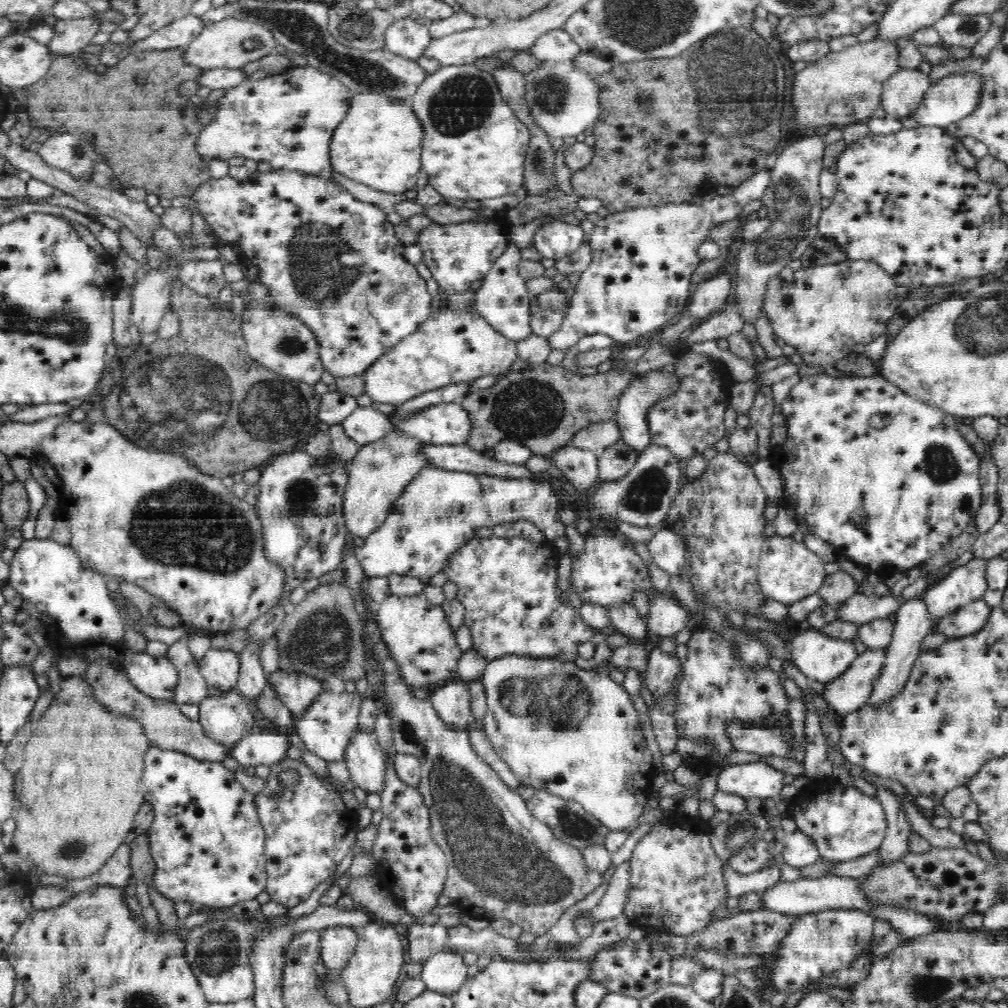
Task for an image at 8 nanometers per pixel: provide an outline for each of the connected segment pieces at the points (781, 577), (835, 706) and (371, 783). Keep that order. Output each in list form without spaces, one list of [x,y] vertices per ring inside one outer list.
[[[771,536],[763,545],[759,564],[756,566],[762,595],[790,609],[791,606],[798,605],[800,600],[816,595],[822,588],[827,575],[824,565],[820,556],[807,548],[803,542],[797,542],[791,536]]]
[[[866,649],[838,679],[826,684],[822,696],[832,712],[844,718],[868,703],[884,669],[886,649]]]
[[[358,728],[352,736],[343,758],[354,786],[381,794],[384,788],[385,754],[378,744],[377,735]]]

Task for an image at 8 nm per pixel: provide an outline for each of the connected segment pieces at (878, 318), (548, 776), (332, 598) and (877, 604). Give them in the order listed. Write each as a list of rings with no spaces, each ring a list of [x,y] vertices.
[[[864,261],[838,262],[838,264],[824,264],[812,268],[800,268],[794,272],[792,280],[784,280],[779,275],[768,280],[765,287],[763,311],[772,326],[775,338],[782,338],[790,346],[796,348],[805,365],[828,367],[836,364],[844,356],[850,354],[852,346],[868,344],[878,336],[886,335],[886,326],[894,316],[900,299],[896,297],[896,282],[889,274],[880,274],[874,263]]]
[[[521,655],[498,658],[489,662],[481,676],[488,710],[480,726],[497,756],[512,769],[521,785],[574,800],[609,829],[632,831],[638,826],[637,817],[643,813],[655,774],[652,754],[632,702],[635,696],[595,670],[580,669],[572,662],[552,658]]]
[[[338,582],[317,586],[286,614],[282,632],[277,632],[280,673],[304,675],[332,683],[367,678],[368,660],[364,654],[360,618],[354,609],[352,592]]]
[[[855,593],[850,600],[835,605],[838,619],[843,622],[852,622],[856,625],[868,624],[876,618],[888,618],[906,602],[904,598],[896,598],[891,594],[876,597]]]

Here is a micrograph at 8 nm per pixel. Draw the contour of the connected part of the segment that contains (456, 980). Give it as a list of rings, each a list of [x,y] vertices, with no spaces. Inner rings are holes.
[[[439,952],[422,964],[421,979],[426,988],[444,996],[452,996],[469,979],[469,966],[462,961],[463,953]]]

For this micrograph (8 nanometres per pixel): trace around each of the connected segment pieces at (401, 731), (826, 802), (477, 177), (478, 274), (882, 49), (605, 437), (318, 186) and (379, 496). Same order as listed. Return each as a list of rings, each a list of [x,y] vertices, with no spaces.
[[[368,624],[366,634],[374,638],[380,664],[386,670],[386,706],[391,720],[394,748],[397,754],[408,754],[421,762],[418,789],[430,811],[431,837],[444,851],[448,865],[442,894],[446,895],[450,904],[471,918],[486,919],[491,924],[506,918],[518,924],[524,932],[544,936],[558,922],[558,916],[562,916],[568,906],[576,904],[586,894],[594,892],[604,884],[604,873],[590,870],[580,849],[555,837],[551,828],[528,810],[520,793],[510,789],[500,778],[496,778],[496,771],[488,770],[488,765],[476,758],[468,728],[448,726],[438,716],[428,698],[416,700],[416,697],[410,694],[410,690],[414,688],[408,686],[399,664],[390,658],[392,655],[384,643],[380,628],[376,628],[376,624]]]
[[[836,782],[836,788],[828,794],[819,794],[814,800],[800,800],[792,810],[797,829],[808,835],[816,845],[820,856],[834,862],[858,860],[881,847],[887,833],[883,806],[878,797],[872,797],[857,787]]]
[[[470,63],[456,66],[441,66],[433,74],[426,76],[420,83],[420,86],[417,86],[416,92],[407,100],[409,108],[412,108],[412,112],[424,130],[421,168],[428,173],[429,184],[438,194],[441,196],[450,196],[450,198],[460,198],[460,200],[482,200],[482,198],[498,198],[498,196],[512,194],[523,187],[525,182],[524,170],[526,156],[528,155],[531,133],[521,120],[513,114],[510,105],[508,105],[504,97],[499,93],[498,85],[491,72],[482,71]]]
[[[431,222],[418,232],[415,244],[422,248],[422,263],[430,269],[434,280],[444,295],[464,293],[470,290],[474,280],[483,279],[495,268],[500,256],[510,243],[501,223],[472,222],[472,224],[449,224]]]
[[[887,39],[858,42],[840,52],[830,51],[796,72],[791,99],[794,122],[804,130],[822,126],[844,128],[846,124],[868,120],[881,104],[885,82],[900,70],[898,45]]]
[[[608,420],[580,429],[578,433],[574,434],[568,445],[582,447],[583,450],[595,452],[599,456],[607,446],[616,444],[620,439],[622,438],[618,425]]]
[[[274,168],[267,172],[254,171],[246,180],[235,180],[230,176],[216,178],[204,182],[202,186],[191,197],[189,206],[192,206],[208,224],[210,224],[215,236],[222,238],[228,244],[238,246],[240,250],[239,261],[244,262],[246,267],[258,266],[262,272],[258,281],[268,284],[274,292],[274,306],[282,308],[280,312],[292,316],[295,320],[300,320],[305,328],[312,329],[313,336],[316,337],[322,348],[322,361],[325,370],[330,372],[336,379],[343,376],[358,376],[367,372],[370,366],[382,358],[383,354],[390,352],[392,348],[399,344],[404,337],[410,336],[416,329],[430,316],[430,301],[432,295],[426,289],[426,281],[420,277],[417,270],[408,263],[408,250],[404,250],[404,242],[400,241],[400,230],[396,230],[396,225],[386,220],[386,210],[380,207],[360,202],[349,194],[345,188],[336,183],[333,179],[324,178],[316,174],[306,174],[303,171],[288,170],[288,168]]]
[[[393,430],[382,440],[359,446],[348,467],[346,494],[343,498],[343,518],[346,519],[348,539],[359,536],[365,539],[389,516],[394,502],[404,494],[406,486],[430,465],[424,455],[424,442]]]

